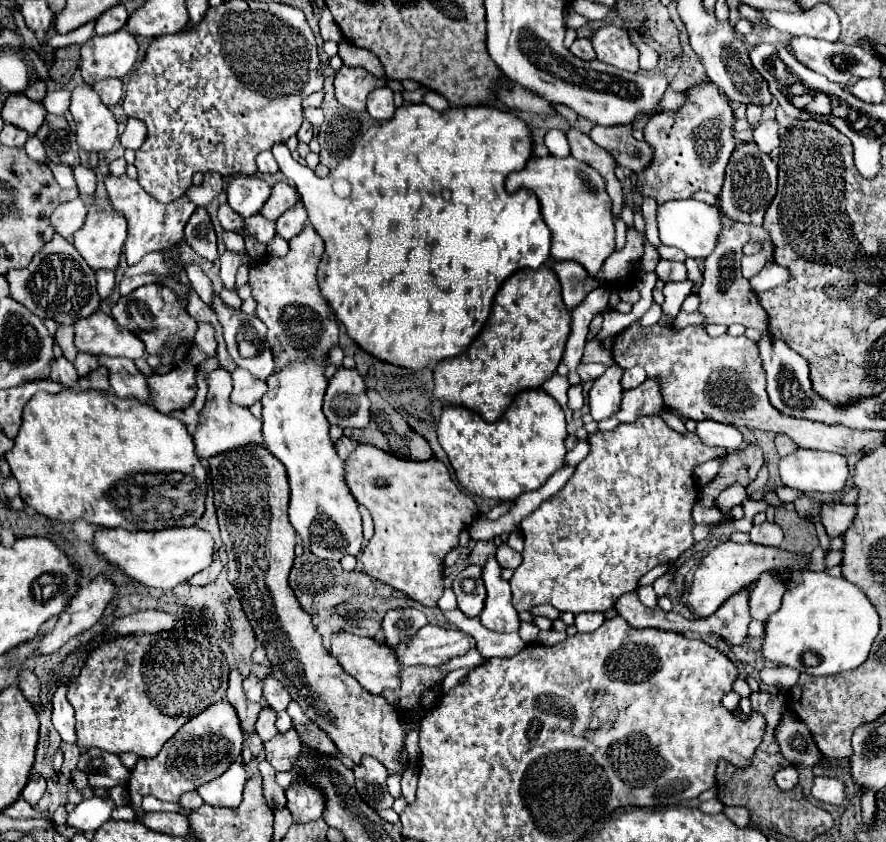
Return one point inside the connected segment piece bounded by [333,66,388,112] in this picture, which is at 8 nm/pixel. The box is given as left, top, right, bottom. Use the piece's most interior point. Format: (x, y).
(352, 85)

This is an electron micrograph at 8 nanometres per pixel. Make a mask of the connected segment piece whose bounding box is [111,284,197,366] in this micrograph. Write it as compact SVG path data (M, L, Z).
M161 284L141 286L135 292L131 292L129 296L119 298L111 314L117 320L117 324L121 324L123 328L127 328L129 332L133 332L137 338L143 340L147 354L163 358L165 360L163 366L171 366L175 350L181 344L191 342L197 330L197 322L189 316L185 304L177 298L177 294L171 288L161 286Z

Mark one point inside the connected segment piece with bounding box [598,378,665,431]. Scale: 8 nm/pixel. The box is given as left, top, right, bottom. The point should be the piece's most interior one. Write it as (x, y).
(645, 400)

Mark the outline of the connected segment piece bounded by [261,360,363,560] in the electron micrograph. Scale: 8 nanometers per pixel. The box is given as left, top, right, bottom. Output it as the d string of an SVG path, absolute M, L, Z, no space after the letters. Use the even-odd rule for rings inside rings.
M289 364L279 374L269 376L267 392L263 394L263 436L267 450L277 456L277 460L285 466L289 478L289 520L297 534L303 538L303 544L323 560L341 560L347 554L357 556L363 548L363 532L361 532L361 514L359 504L349 492L345 480L345 462L337 456L335 444L329 436L329 422L321 410L323 396L327 390L327 378L323 374L321 364Z

